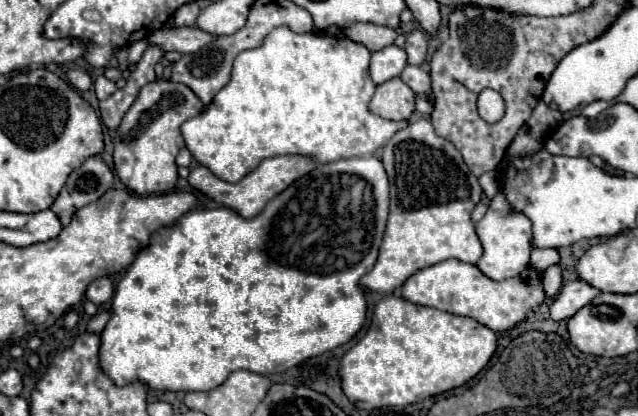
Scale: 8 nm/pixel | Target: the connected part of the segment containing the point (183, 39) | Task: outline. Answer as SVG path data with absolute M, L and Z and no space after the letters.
M187 26L187 28L159 28L147 38L147 44L155 44L165 52L177 50L181 54L189 54L197 52L211 40L213 40L211 34L199 30L197 26Z

